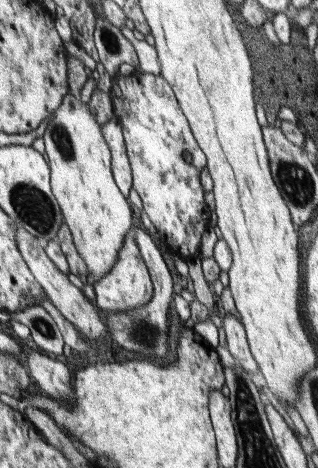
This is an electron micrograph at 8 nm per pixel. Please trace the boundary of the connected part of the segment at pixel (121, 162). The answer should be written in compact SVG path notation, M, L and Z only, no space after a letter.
M113 115L113 119L109 119L107 123L101 125L101 135L111 149L111 167L113 167L115 183L121 189L121 193L127 197L129 187L133 187L133 173L131 173L131 163L127 157L123 131L121 131L121 125L117 123L115 115Z

